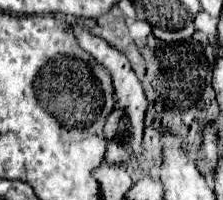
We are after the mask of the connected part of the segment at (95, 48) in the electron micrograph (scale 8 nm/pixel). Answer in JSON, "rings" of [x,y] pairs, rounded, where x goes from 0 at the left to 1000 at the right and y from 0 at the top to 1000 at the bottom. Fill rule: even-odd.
{"rings":[[[327,125],[327,155],[336,155],[336,185],[354,195],[354,225],[381,255],[399,255],[435,315],[462,315],[498,355],[525,515],[516,515],[516,555],[480,585],[480,615],[471,615],[471,675],[489,695],[480,805],[561,815],[561,805],[578,805],[587,775],[623,775],[632,765],[632,715],[641,715],[641,595],[650,595],[650,555],[659,555],[659,505],[650,505],[650,465],[641,465],[632,405],[596,365],[596,345],[578,325],[578,295],[552,265],[534,265],[507,235],[489,235],[453,185],[408,175],[363,125]]]}

